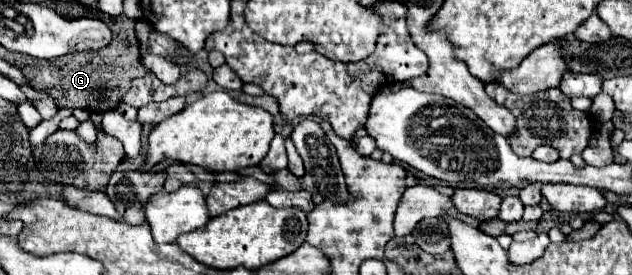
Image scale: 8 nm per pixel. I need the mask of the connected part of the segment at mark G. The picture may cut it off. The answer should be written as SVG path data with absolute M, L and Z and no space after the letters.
M112 17L106 21L112 29L112 43L106 49L100 49L96 53L76 53L76 55L64 55L60 59L50 61L50 67L46 67L46 73L32 73L36 79L44 81L28 81L38 91L48 91L58 107L80 107L90 113L106 113L112 111L120 99L122 93L130 87L130 81L134 77L146 75L146 67L140 65L140 43L136 39L134 25L136 21L128 17Z

